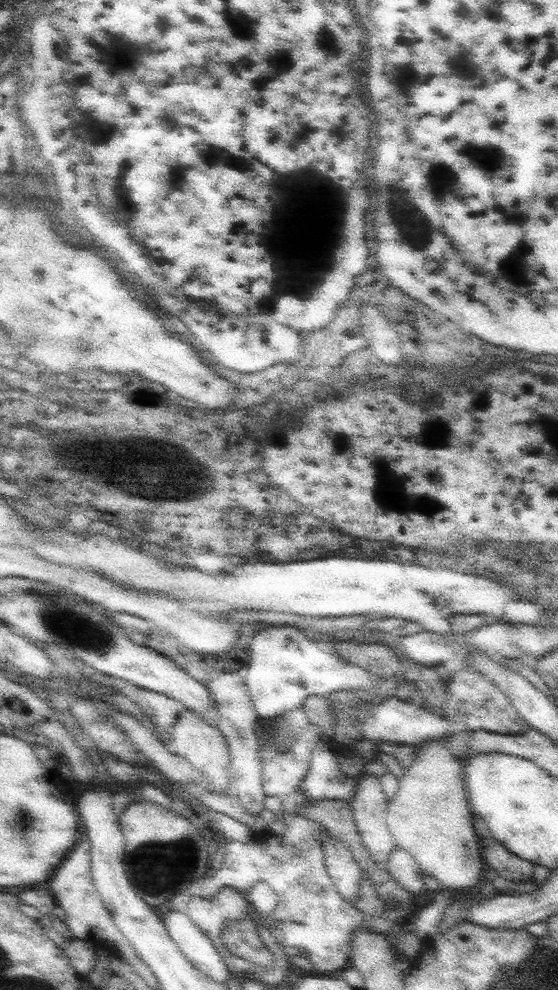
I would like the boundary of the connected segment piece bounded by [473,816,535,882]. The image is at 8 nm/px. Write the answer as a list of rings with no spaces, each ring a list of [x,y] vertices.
[[[473,816],[473,826],[477,832],[477,840],[481,844],[481,854],[485,864],[489,864],[489,868],[497,870],[497,876],[509,880],[509,882],[531,882],[531,874],[533,874],[533,862],[527,862],[515,854],[511,854],[499,840],[495,840],[489,834],[489,828],[485,828],[487,824],[479,818]]]

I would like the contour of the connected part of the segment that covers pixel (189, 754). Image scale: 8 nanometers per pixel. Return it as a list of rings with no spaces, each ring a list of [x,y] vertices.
[[[185,710],[177,716],[177,722],[171,730],[171,748],[177,756],[185,758],[187,762],[191,762],[193,770],[203,772],[203,776],[207,776],[209,784],[213,786],[213,792],[223,794],[229,792],[227,786],[227,768],[229,768],[229,744],[225,740],[225,736],[221,734],[221,730],[215,726],[215,722],[203,718],[201,714],[193,712],[193,710]]]

